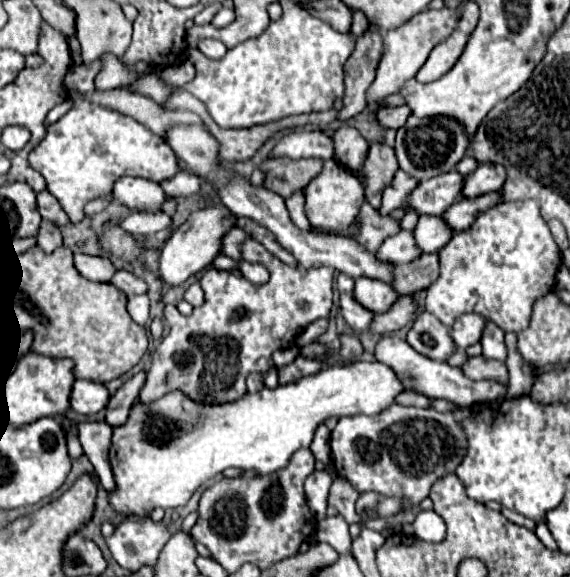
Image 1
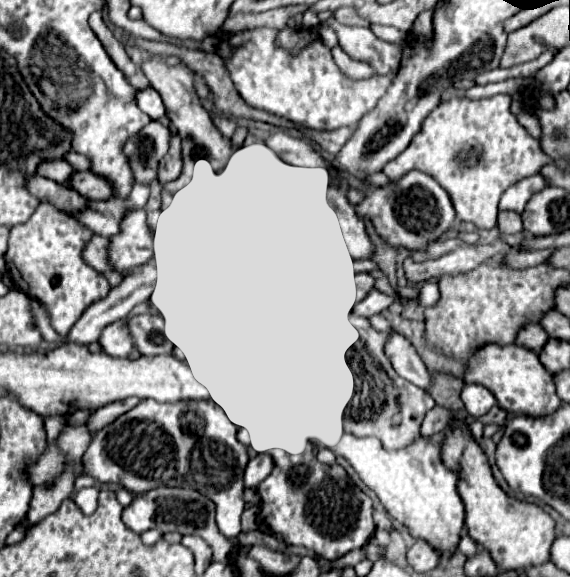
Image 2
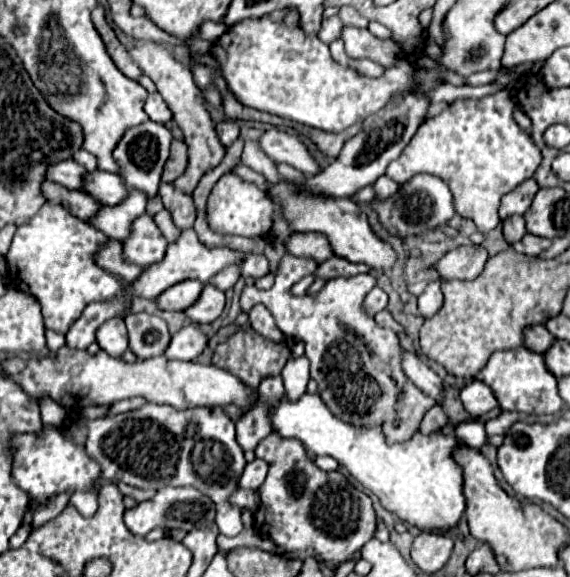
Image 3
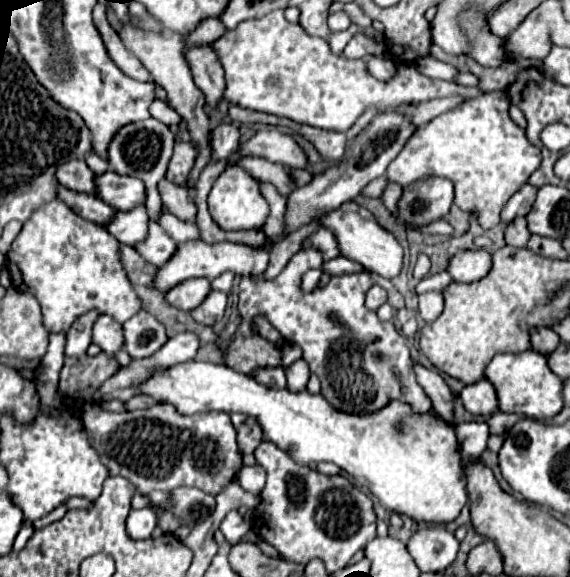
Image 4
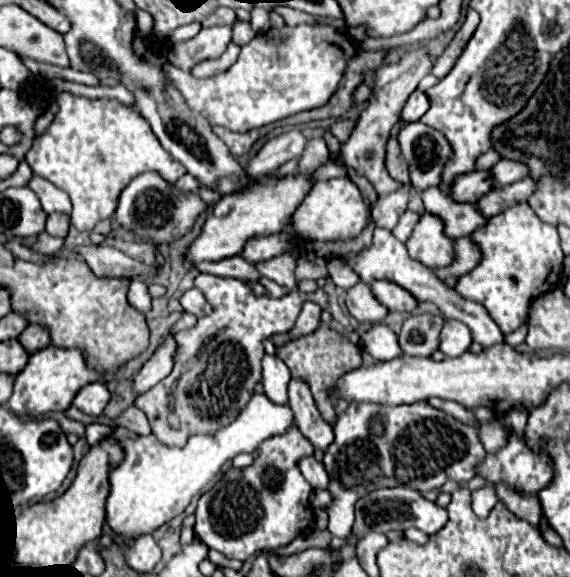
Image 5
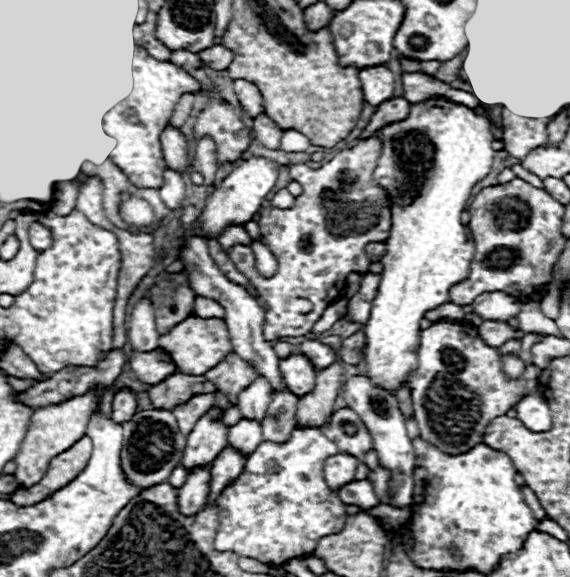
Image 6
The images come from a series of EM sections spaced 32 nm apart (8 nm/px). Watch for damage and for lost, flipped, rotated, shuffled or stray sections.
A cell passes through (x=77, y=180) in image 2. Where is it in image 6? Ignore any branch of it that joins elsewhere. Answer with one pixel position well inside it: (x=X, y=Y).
(x=210, y=435)

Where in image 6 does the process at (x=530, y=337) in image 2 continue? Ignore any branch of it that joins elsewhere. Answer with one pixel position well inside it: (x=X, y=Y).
(x=316, y=15)

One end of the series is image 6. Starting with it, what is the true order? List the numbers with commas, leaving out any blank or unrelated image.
6, 1, 4, 3, 5, 2

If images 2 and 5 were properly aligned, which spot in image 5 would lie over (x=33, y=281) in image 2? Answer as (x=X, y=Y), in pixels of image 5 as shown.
(x=536, y=281)

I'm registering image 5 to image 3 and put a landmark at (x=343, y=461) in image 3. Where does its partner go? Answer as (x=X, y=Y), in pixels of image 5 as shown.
(x=226, y=461)

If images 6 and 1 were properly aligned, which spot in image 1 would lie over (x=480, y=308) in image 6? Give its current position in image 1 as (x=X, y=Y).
(x=319, y=481)

